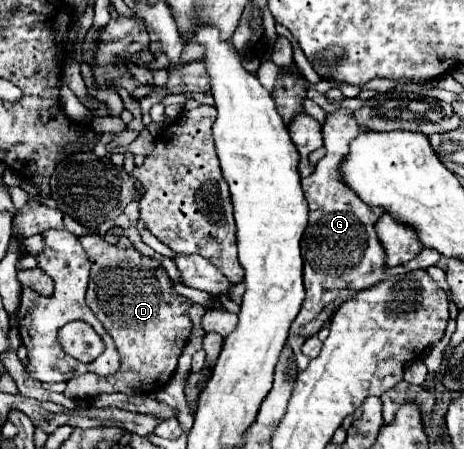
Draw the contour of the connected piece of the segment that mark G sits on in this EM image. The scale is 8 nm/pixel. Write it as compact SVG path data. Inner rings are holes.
M337 110L329 114L327 122L323 124L323 146L327 154L317 162L313 174L301 178L303 194L309 204L309 224L301 240L303 282L307 296L301 306L301 312L297 314L291 326L291 334L301 334L305 338L317 334L321 326L331 318L331 314L345 300L351 300L359 290L371 288L395 274L435 266L441 258L437 250L423 248L411 262L400 264L397 268L385 268L385 252L381 250L381 244L377 242L377 234L373 228L377 216L381 216L383 210L369 208L337 176L337 166L347 156L349 140L353 140L359 132L365 130L357 126L357 122L349 114L349 110Z

